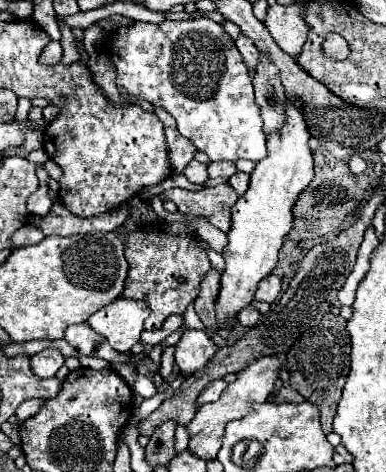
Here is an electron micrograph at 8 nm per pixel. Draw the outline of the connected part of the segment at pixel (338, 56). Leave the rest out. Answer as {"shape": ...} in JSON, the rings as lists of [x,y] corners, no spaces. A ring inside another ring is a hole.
{"shape":[[[327,34],[323,42],[323,52],[329,54],[329,58],[333,60],[345,60],[349,56],[349,44],[339,34]]]}

